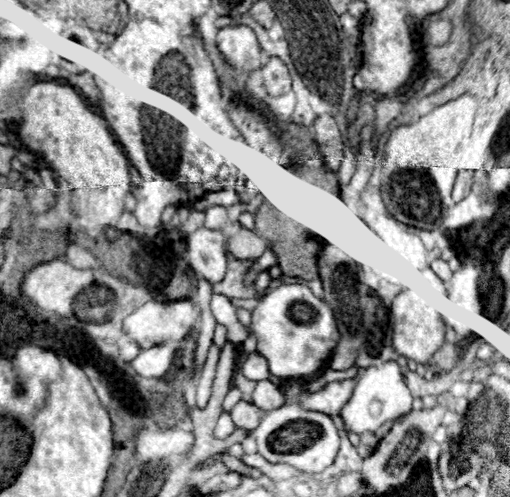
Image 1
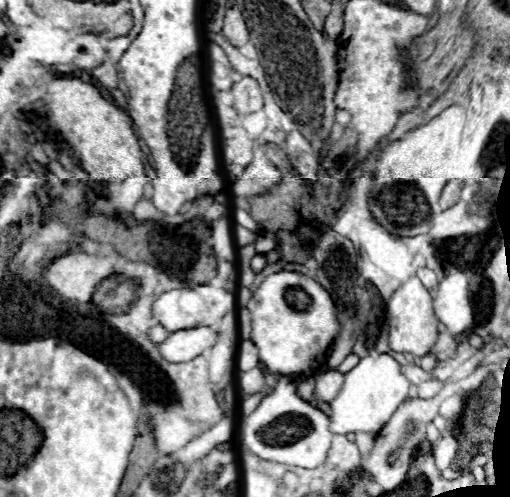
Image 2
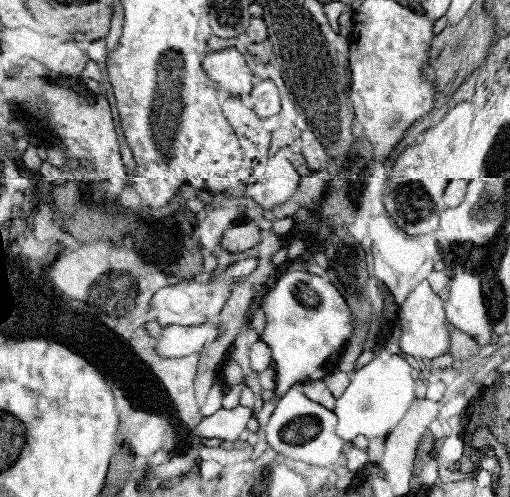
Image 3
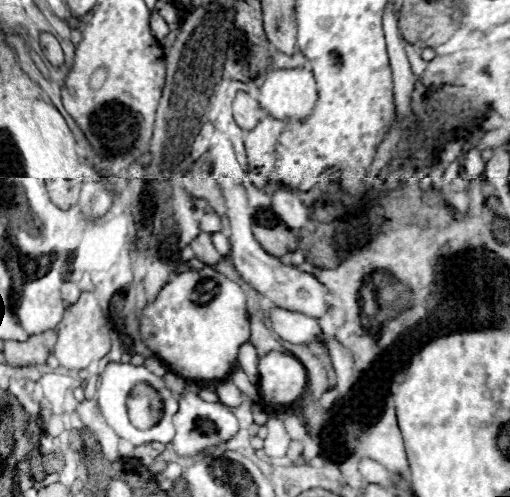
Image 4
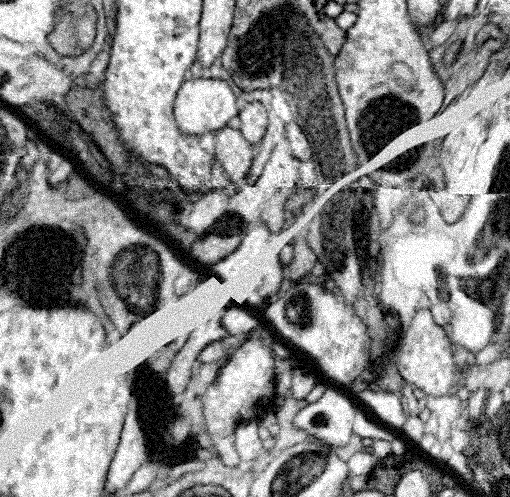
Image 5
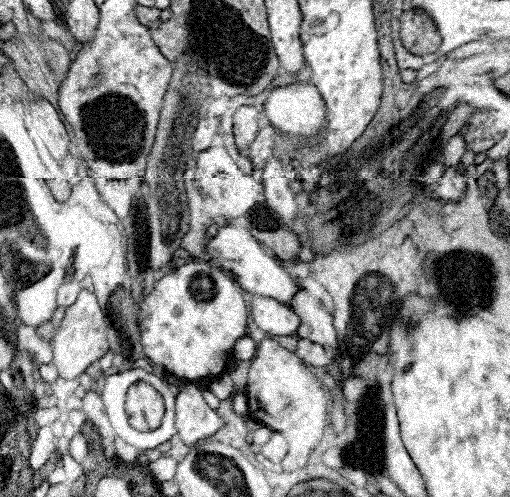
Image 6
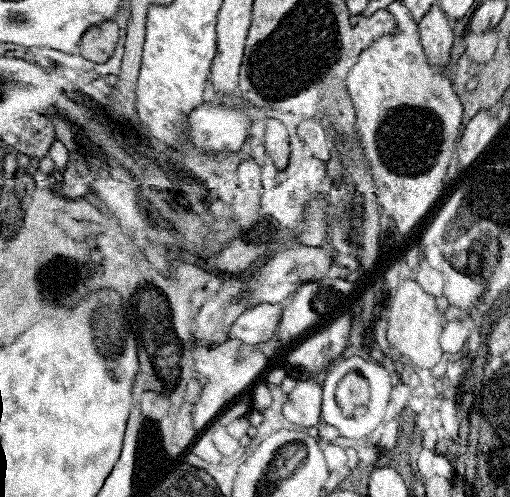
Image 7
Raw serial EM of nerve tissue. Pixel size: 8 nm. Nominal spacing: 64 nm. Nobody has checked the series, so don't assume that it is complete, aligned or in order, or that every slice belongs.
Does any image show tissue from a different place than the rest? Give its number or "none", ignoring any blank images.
none

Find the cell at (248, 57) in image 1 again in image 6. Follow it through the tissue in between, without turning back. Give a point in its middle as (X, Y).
(297, 110)

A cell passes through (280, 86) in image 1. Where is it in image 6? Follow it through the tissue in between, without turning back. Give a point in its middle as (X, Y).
(245, 122)

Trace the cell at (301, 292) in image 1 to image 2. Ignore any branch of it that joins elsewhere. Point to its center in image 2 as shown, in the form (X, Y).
(295, 319)

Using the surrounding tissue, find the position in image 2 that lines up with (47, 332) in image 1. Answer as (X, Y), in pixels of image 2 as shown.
(60, 323)

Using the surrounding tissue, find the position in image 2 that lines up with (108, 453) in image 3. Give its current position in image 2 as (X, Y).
(123, 453)

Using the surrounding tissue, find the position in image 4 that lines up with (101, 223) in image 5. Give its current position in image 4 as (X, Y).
(412, 248)

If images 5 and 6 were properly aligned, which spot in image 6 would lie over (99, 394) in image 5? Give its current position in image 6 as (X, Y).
(424, 393)

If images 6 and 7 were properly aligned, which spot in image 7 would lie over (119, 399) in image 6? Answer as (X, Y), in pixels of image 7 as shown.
(376, 387)

